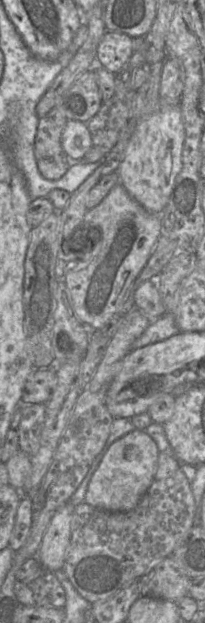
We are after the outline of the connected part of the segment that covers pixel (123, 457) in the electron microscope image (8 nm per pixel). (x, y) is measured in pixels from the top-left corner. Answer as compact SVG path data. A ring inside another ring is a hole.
M135 429L117 439L94 472L84 501L92 507L108 512L133 510L153 482L159 453L157 444L144 430Z

